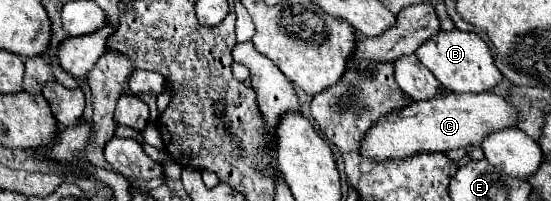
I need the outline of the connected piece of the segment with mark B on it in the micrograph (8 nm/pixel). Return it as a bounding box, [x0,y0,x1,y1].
[416,28,502,94]

